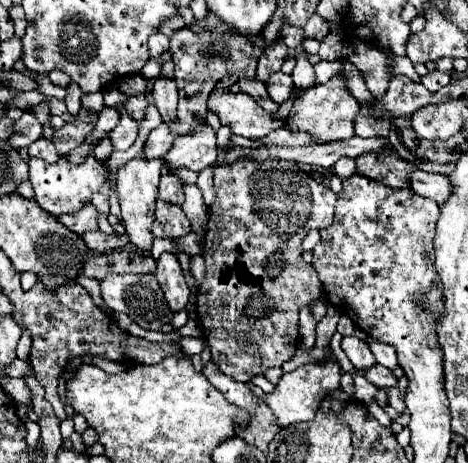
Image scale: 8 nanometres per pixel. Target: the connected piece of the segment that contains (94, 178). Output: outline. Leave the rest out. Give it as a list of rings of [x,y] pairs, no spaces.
[[[89,156],[85,160],[85,164],[75,166],[71,162],[67,162],[65,158],[61,158],[55,164],[47,164],[41,158],[31,158],[29,160],[29,180],[33,184],[33,192],[35,192],[35,202],[49,214],[53,216],[61,216],[61,214],[73,214],[77,210],[81,210],[83,204],[91,202],[91,194],[101,190],[101,186],[105,184],[105,170],[103,170],[103,162],[95,160],[93,156]]]

